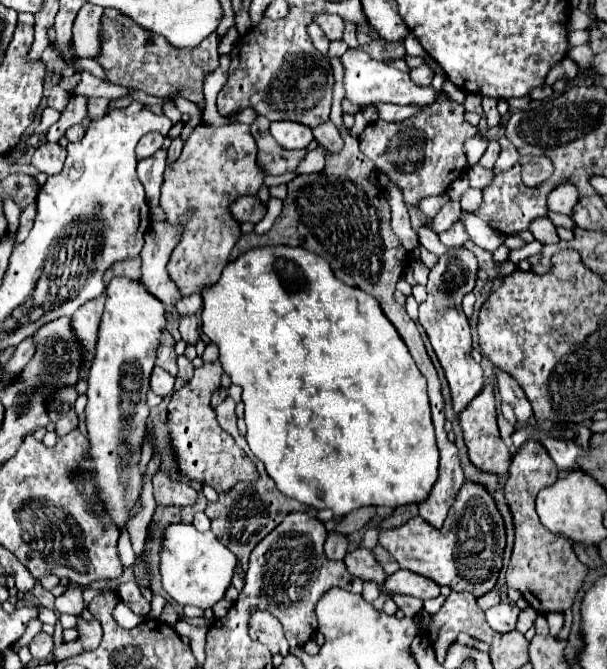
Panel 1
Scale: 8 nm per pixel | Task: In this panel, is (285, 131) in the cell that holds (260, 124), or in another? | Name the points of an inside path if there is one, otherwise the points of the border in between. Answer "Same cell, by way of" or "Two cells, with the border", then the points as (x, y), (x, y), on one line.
Two cells, with the border (269, 123), (270, 134), (282, 148), (285, 148), (289, 151), (302, 148), (307, 149)

